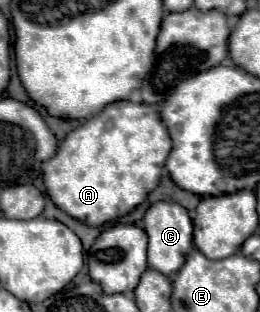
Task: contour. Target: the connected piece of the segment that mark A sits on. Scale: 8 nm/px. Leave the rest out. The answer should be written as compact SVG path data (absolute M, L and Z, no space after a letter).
M113 102L59 144L57 154L41 166L45 193L57 208L89 224L103 226L139 206L157 188L173 142L159 112L149 104Z

